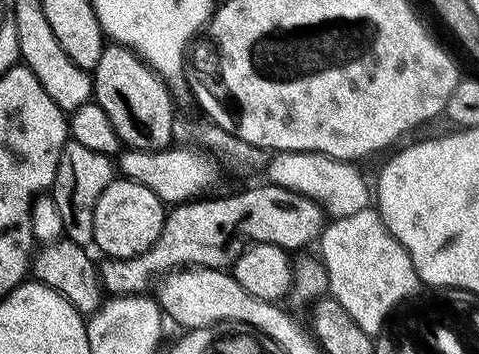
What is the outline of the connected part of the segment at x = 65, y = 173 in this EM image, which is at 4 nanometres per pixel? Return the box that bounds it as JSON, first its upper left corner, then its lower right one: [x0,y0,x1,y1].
[53,140,117,248]

